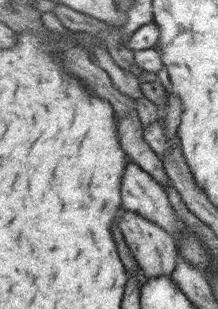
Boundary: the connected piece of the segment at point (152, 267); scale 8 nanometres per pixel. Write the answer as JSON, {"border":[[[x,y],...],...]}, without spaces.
{"border":[[[123,211],[118,221],[126,245],[148,279],[171,275],[180,259],[175,239],[135,211]]]}

